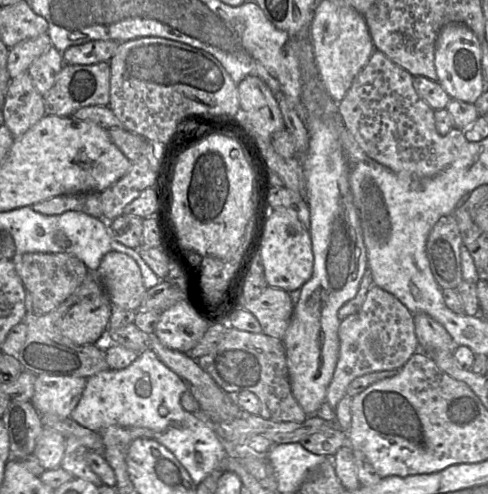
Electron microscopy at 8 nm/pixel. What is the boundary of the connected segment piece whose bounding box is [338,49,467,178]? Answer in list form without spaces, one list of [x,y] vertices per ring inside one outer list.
[[[375,49],[360,73],[354,79],[345,97],[338,103],[343,124],[353,135],[361,149],[378,163],[396,173],[431,178],[449,167],[467,142],[464,129],[453,128],[446,135],[436,130],[434,112],[414,87],[414,76],[394,63],[383,52]]]

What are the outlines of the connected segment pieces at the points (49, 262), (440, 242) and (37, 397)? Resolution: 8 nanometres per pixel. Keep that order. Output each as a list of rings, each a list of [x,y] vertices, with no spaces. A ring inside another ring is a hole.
[[[16,253],[12,261],[24,287],[31,293],[33,313],[37,315],[47,314],[61,305],[81,285],[88,274],[86,265],[73,254]]]
[[[442,216],[426,242],[427,257],[436,282],[442,289],[457,289],[463,281],[460,248],[463,244],[455,216]]]
[[[37,375],[31,402],[41,415],[52,413],[61,417],[70,417],[72,411],[76,408],[81,399],[86,380],[87,378],[84,377]]]

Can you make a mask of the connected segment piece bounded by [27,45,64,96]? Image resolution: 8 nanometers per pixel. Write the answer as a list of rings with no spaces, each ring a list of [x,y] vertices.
[[[52,45],[31,63],[27,71],[42,96],[53,86],[63,66],[62,53]]]

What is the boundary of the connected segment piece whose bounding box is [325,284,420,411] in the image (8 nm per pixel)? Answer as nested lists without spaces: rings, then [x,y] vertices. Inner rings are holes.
[[[374,284],[369,288],[361,308],[340,321],[338,337],[339,356],[325,397],[325,403],[333,411],[355,378],[372,372],[400,369],[413,354],[420,351],[414,314],[398,298]],[[372,341],[381,341],[382,358],[373,354]]]

